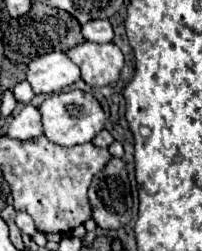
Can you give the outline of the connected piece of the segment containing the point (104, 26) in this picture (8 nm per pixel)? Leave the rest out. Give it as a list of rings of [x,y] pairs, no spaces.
[[[93,20],[81,26],[81,34],[89,42],[111,42],[113,40],[113,28],[109,20]]]

